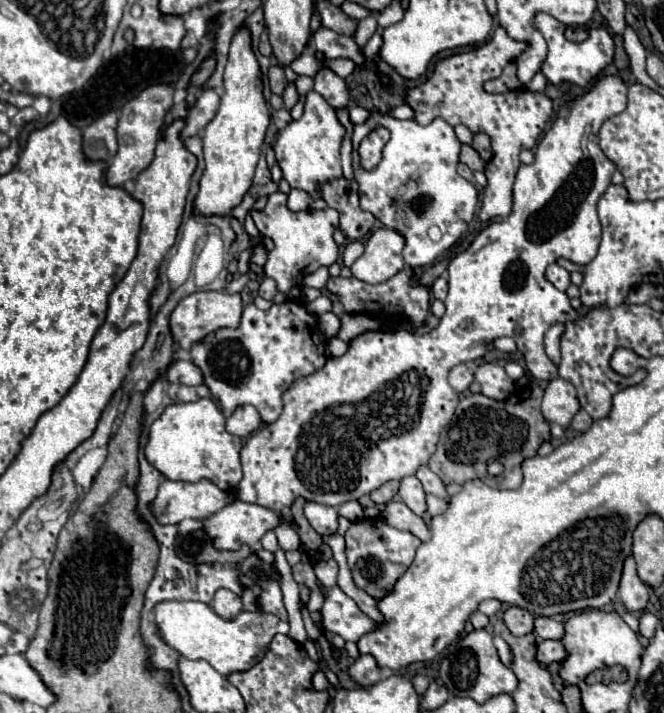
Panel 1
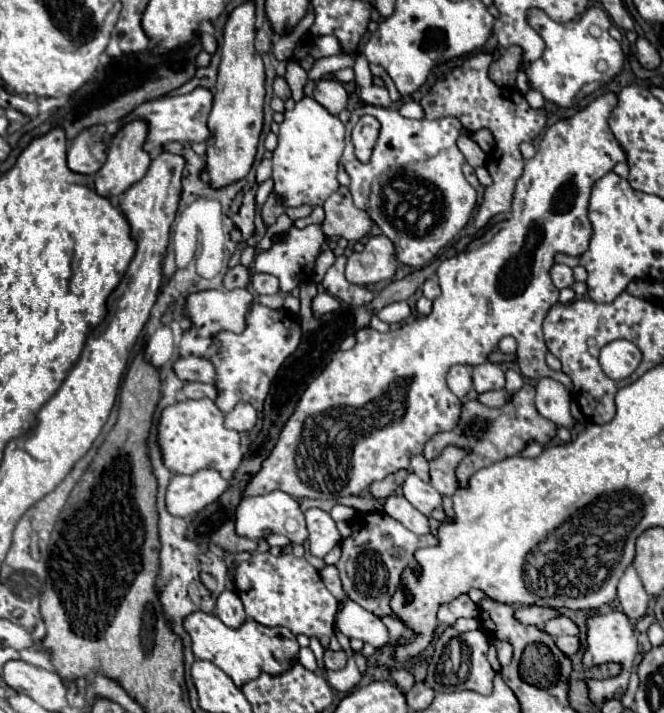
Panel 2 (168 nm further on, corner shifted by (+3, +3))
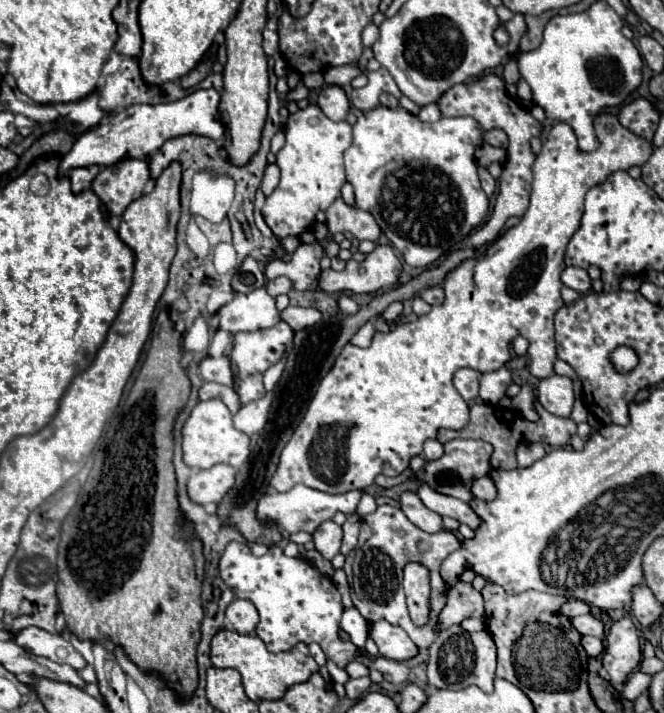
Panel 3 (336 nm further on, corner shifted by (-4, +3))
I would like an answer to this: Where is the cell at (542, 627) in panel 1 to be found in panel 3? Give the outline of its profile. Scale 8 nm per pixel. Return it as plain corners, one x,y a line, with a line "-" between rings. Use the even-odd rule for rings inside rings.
585,614
585,616
579,616
579,618
571,618
573,626
585,636
585,634
591,634
591,636
597,636
601,638
603,632
605,632
605,624
601,620
597,620
595,616
591,614

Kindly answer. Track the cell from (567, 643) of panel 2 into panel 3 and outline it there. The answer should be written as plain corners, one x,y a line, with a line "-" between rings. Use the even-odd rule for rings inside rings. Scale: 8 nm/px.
583,636
583,648
587,650
589,656
601,656
603,652
603,640
595,638
595,636

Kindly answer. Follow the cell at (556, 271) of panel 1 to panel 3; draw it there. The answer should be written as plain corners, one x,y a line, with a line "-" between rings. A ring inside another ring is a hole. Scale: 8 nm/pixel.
569,266
569,268
563,270
561,280
563,280
565,286
577,290
579,294
585,294
585,292
591,290
591,278
589,278
589,274
587,274
585,268
573,268
573,266

